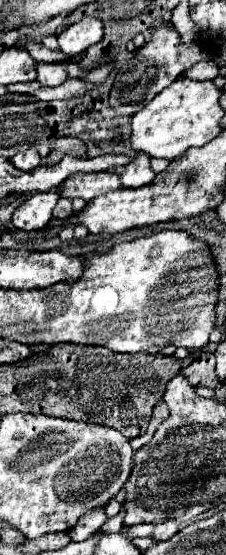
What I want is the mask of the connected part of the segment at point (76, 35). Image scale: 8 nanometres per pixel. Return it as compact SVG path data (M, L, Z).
M82 18L76 24L70 24L64 32L58 34L60 50L68 56L78 56L92 44L100 42L104 34L104 26L98 18Z

